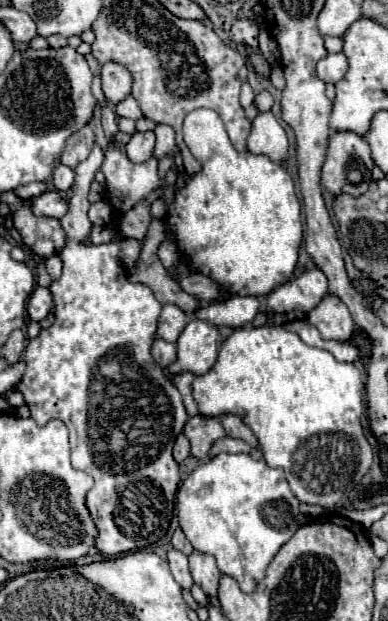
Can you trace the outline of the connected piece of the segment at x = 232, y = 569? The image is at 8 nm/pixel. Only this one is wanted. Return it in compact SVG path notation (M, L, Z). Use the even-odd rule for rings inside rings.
M217 454L209 462L197 466L177 492L179 526L195 550L215 556L223 574L235 578L243 592L255 590L263 580L265 568L279 548L291 540L299 528L299 500L291 492L285 472L267 466L265 460L253 460L249 454Z

